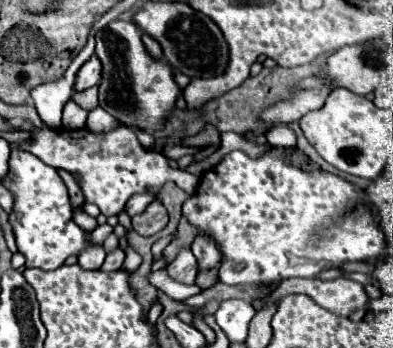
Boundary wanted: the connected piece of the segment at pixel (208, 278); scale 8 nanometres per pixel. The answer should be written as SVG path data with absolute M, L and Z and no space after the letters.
M218 266L212 268L212 270L208 270L208 272L198 272L196 284L198 284L200 288L208 288L208 286L212 286L216 280L218 280Z

